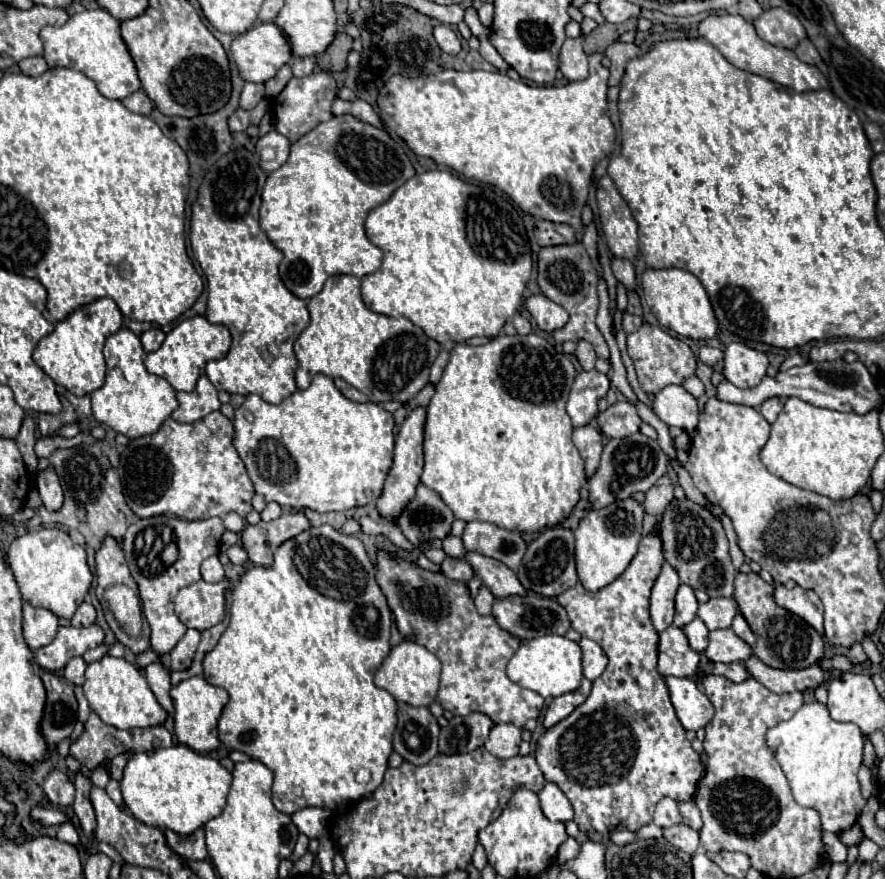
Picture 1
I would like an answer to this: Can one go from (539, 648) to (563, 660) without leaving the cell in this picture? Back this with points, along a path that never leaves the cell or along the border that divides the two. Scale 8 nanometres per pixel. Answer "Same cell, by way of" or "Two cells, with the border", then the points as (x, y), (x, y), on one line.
Same cell, by way of (557, 651)

